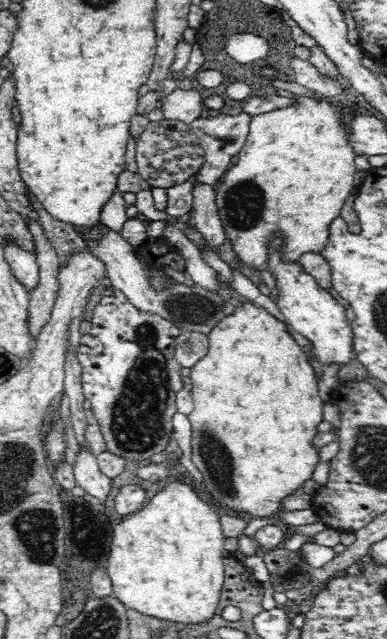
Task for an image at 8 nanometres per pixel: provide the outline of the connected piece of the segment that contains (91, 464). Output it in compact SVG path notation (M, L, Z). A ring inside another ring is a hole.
M89 444L79 447L72 467L74 468L76 484L105 504L109 491L112 488L111 479L99 470L97 457L89 448Z

